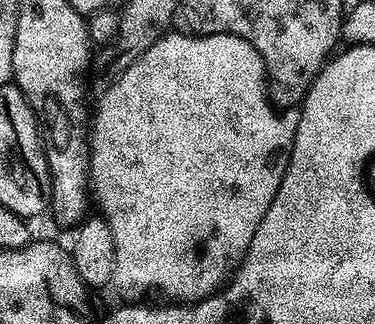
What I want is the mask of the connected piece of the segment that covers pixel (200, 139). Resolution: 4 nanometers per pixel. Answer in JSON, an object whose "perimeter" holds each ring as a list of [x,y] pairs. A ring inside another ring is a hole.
{"perimeter":[[[170,31],[159,38],[155,46],[148,48],[140,58],[96,101],[97,112],[91,116],[91,135],[89,137],[89,179],[95,204],[100,215],[111,226],[111,234],[115,238],[115,288],[130,301],[142,299],[144,292],[162,292],[162,297],[172,298],[177,302],[196,302],[214,295],[237,271],[243,262],[247,250],[251,246],[251,238],[255,238],[255,230],[259,230],[259,222],[263,222],[263,214],[271,210],[271,202],[275,202],[275,194],[283,182],[283,174],[289,165],[289,155],[297,133],[298,113],[276,112],[273,109],[271,88],[265,75],[263,58],[247,42],[232,34],[215,34],[214,36],[194,36],[184,31]]]}

